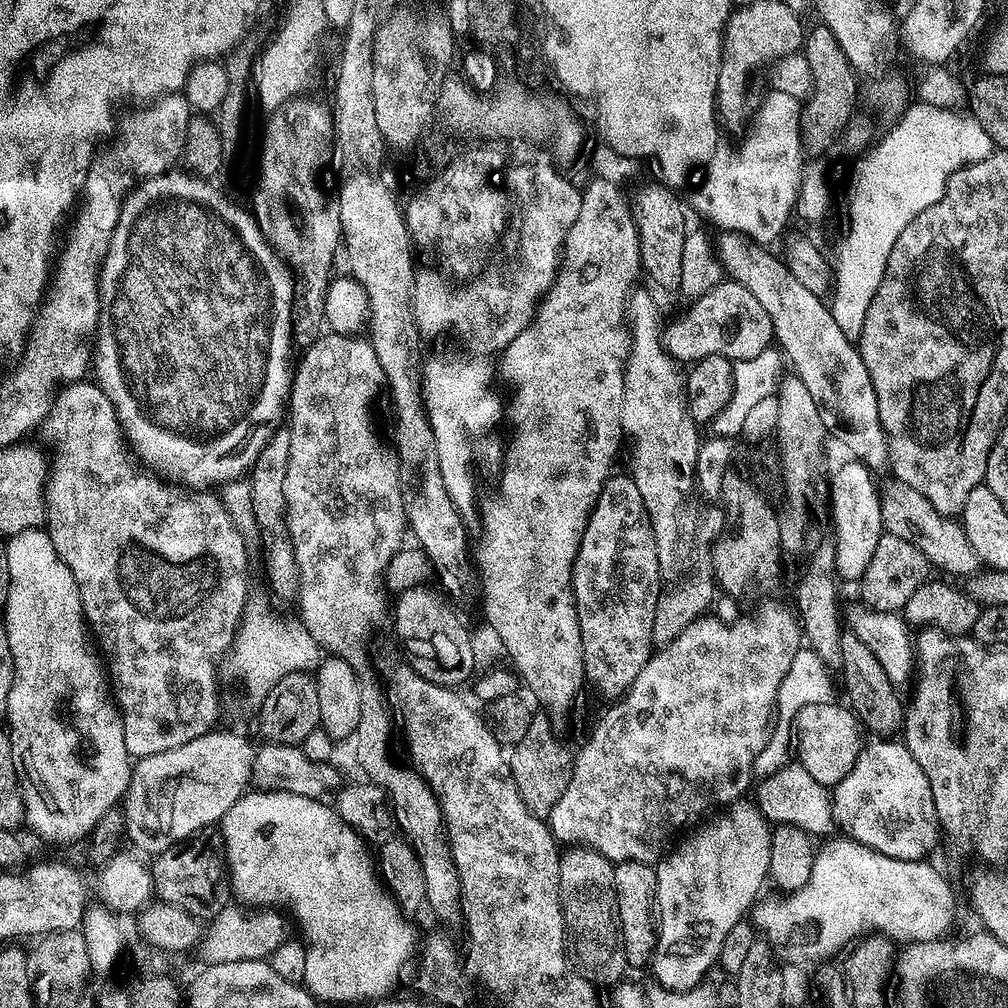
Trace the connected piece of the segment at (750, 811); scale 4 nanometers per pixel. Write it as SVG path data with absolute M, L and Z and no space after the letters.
M733 802L723 809L721 816L713 818L709 824L701 823L693 836L688 836L672 853L665 855L663 859L655 865L654 868L654 912L658 917L658 939L654 947L655 956L651 961L650 969L656 975L655 983L661 988L668 989L672 992L684 992L689 988L695 987L705 979L704 976L708 972L708 967L712 963L716 964L722 944L727 938L727 932L731 930L736 923L743 921L746 914L744 914L744 907L751 902L756 896L756 891L760 888L760 883L769 875L769 864L771 862L771 846L772 846L772 832L770 831L769 821L765 819L763 813L755 803L740 804L741 802Z

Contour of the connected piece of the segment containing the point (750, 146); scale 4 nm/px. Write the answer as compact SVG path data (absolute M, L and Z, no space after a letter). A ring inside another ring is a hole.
M769 91L767 95L756 114L753 113L752 124L742 142L730 149L728 153L723 150L716 152L714 156L716 170L710 170L706 174L706 180L702 186L702 196L707 202L701 206L699 213L706 220L710 219L721 231L742 233L756 244L770 246L781 234L789 216L791 218L795 211L803 176L804 143L800 138L802 102L782 91Z

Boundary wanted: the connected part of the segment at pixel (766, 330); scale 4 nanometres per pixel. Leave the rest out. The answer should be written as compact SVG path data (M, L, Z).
M724 278L708 293L693 299L688 313L680 316L662 332L662 344L677 362L695 362L707 356L724 356L733 362L753 361L770 348L774 340L770 314L762 310L762 302L737 280Z

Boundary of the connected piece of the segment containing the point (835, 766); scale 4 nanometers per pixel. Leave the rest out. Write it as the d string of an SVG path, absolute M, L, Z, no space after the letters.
M831 700L810 703L800 709L792 720L791 735L796 760L816 782L827 788L835 787L836 782L853 768L864 745L858 730L859 720L847 705L840 706Z

